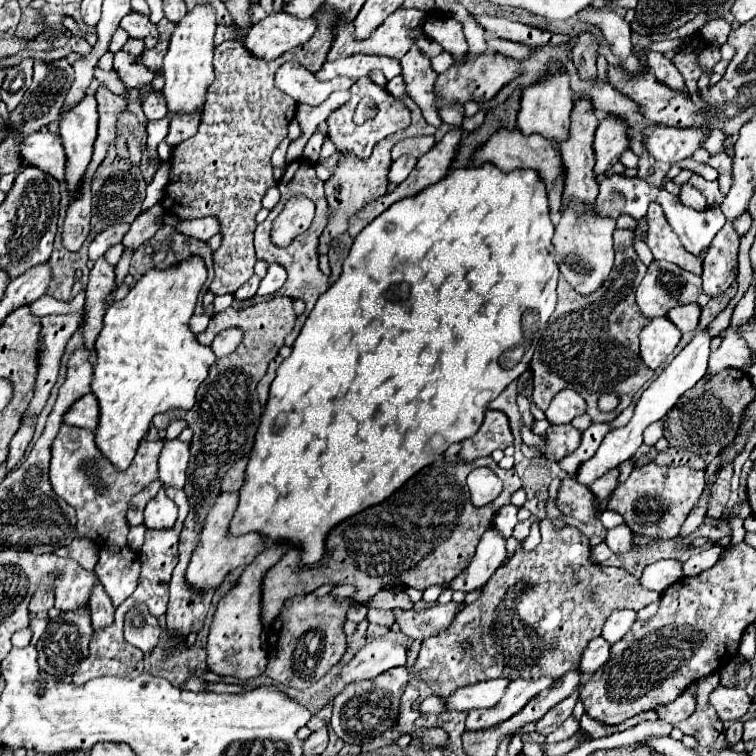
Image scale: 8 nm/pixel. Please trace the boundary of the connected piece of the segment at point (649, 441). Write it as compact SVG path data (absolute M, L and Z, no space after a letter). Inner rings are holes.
M666 416L652 423L643 433L643 442L648 446L654 446L663 437L663 429Z

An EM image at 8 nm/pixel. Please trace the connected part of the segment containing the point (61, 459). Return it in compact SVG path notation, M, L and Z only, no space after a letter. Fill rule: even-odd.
M64 424L52 442L50 460L50 484L52 490L66 500L76 510L76 536L94 540L100 550L120 550L126 548L128 522L126 510L130 500L146 488L150 482L158 480L158 458L164 448L164 440L140 440L132 464L120 472L114 464L104 458L100 448L96 448L96 434L92 430L76 428Z

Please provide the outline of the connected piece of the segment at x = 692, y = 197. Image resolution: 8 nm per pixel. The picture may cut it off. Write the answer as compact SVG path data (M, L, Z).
M684 184L682 186L682 190L680 190L680 200L682 200L682 204L686 204L686 206L694 206L694 208L698 208L698 210L704 210L708 204L706 204L706 198L696 190L696 188L692 188L690 184Z

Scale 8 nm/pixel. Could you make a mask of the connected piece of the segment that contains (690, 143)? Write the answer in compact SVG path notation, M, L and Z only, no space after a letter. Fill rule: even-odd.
M650 126L646 130L646 150L660 162L678 164L684 158L690 158L698 148L704 148L708 134L698 128L682 130L682 128L666 128L666 126Z

